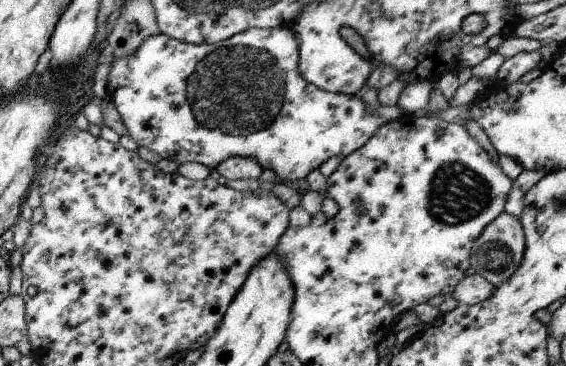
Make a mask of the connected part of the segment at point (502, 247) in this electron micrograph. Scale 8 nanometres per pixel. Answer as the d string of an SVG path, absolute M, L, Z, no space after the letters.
M504 211L500 216L496 216L482 234L472 244L470 251L470 268L476 274L484 276L495 287L500 282L506 282L507 278L512 276L520 266L525 252L525 238L521 222L516 216Z

